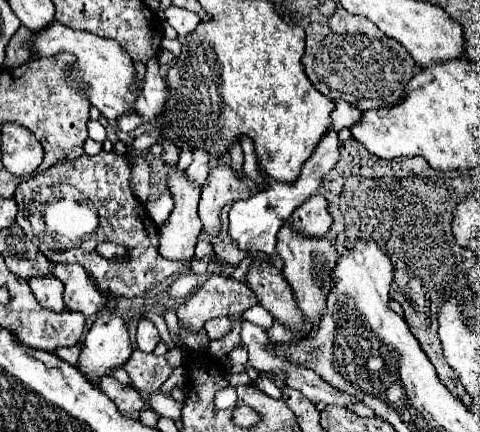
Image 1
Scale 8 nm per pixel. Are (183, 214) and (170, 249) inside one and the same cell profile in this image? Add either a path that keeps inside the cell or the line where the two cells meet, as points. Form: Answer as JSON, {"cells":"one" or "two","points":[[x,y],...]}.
{"cells":"one","points":[[177,232]]}

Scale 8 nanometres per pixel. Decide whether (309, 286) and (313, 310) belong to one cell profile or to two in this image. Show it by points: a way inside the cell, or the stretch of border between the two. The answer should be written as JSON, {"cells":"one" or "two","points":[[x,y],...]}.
{"cells":"one","points":[[311,298]]}

